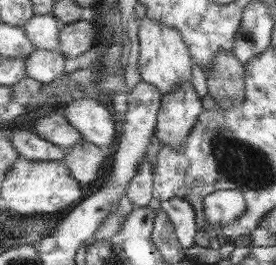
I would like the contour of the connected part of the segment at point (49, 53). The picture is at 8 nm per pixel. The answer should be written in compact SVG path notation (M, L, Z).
M40 50L27 59L28 76L52 84L59 76L66 74L67 55L62 50Z

